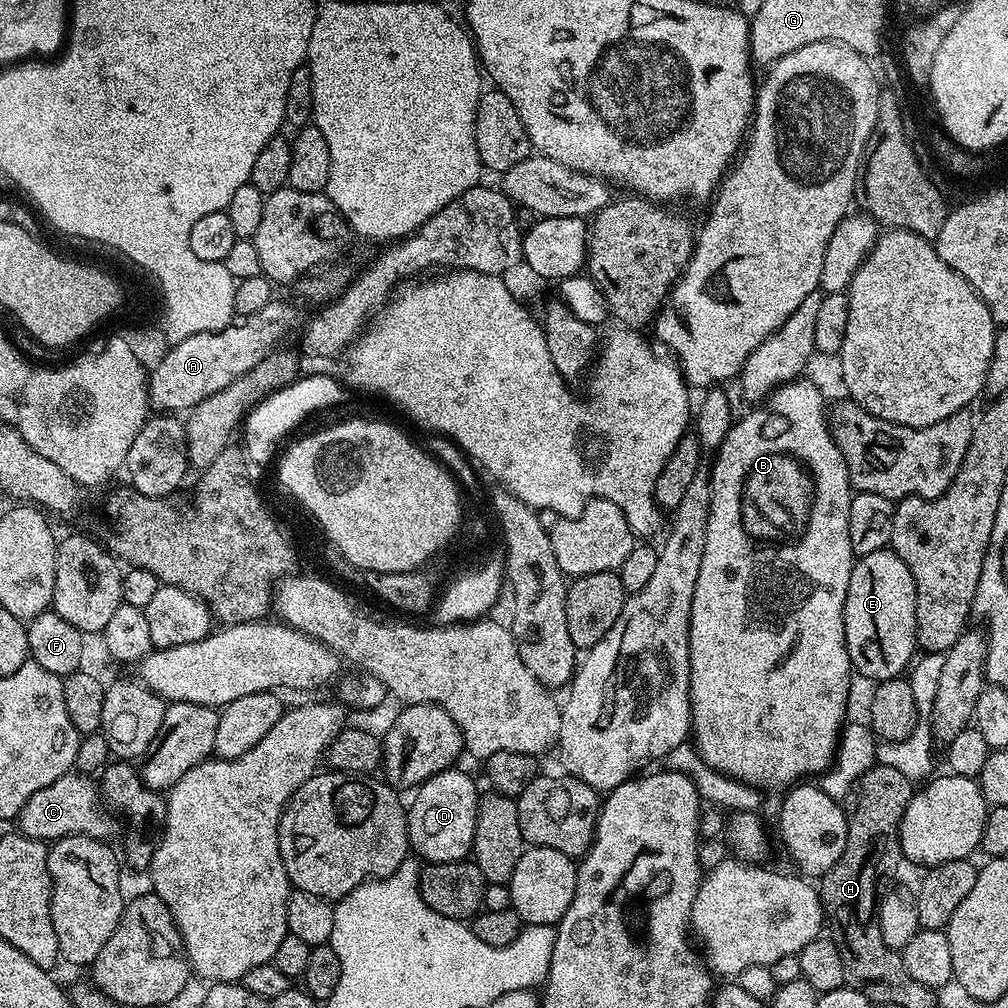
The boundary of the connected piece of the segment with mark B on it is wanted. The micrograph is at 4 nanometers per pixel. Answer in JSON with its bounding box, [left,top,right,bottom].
[688,383,854,790]

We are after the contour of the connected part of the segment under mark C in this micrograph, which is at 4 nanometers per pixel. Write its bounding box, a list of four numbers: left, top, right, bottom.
[14,774,108,842]

